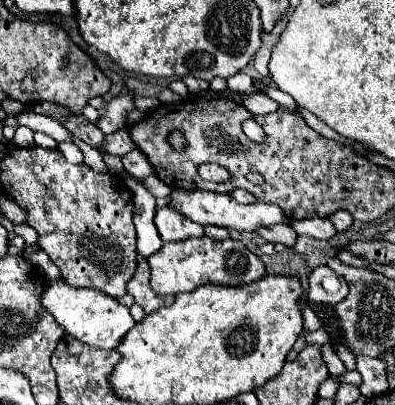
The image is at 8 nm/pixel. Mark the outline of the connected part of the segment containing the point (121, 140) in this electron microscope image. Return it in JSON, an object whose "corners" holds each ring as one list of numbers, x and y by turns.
{"corners":[[118,130,118,132,114,132,112,136,108,136,108,140,106,142,102,142,102,146,98,146,100,148,100,152,106,152,106,154,110,154,110,156,124,156,126,152,132,152,136,146,134,146,134,142,130,140,130,136,128,136,128,132,124,132,124,130]]}

